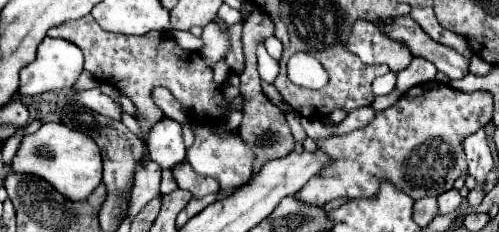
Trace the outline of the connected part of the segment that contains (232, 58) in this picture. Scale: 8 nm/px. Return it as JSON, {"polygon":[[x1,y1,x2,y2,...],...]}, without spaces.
{"polygon":[[242,23,232,25,228,29,230,35,230,51,226,53,226,65,234,71,234,73,242,73,244,71,244,53,242,53]]}

